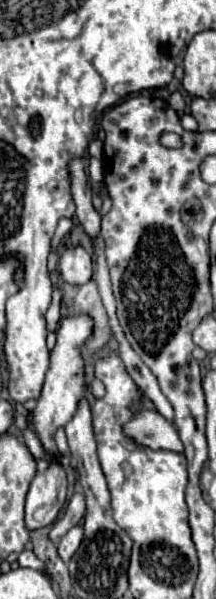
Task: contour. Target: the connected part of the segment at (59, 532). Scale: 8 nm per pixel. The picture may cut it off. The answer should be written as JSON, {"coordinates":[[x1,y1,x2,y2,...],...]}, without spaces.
{"coordinates":[[74,494,72,498,70,498,70,502,68,502,68,508,66,508,66,512,64,512,64,516,58,520,58,522,54,522,52,526,52,530,50,530,50,534,48,534,48,538,56,544,72,526,76,526,80,520,82,520,82,516,84,516,84,512,86,512,86,504,84,504,84,496,82,494]]}

